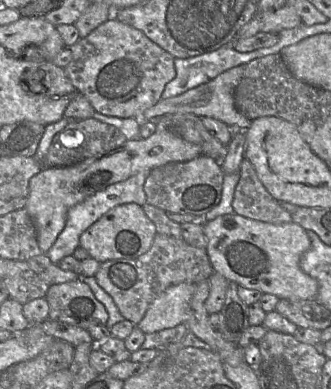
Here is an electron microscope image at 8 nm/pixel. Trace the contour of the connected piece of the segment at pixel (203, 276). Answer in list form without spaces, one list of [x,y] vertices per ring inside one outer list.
[[[157,233],[146,253],[134,259],[104,261],[94,277],[112,297],[124,319],[137,326],[150,304],[169,287],[183,282],[196,284],[209,279],[213,272],[205,249],[194,247],[183,238]]]

